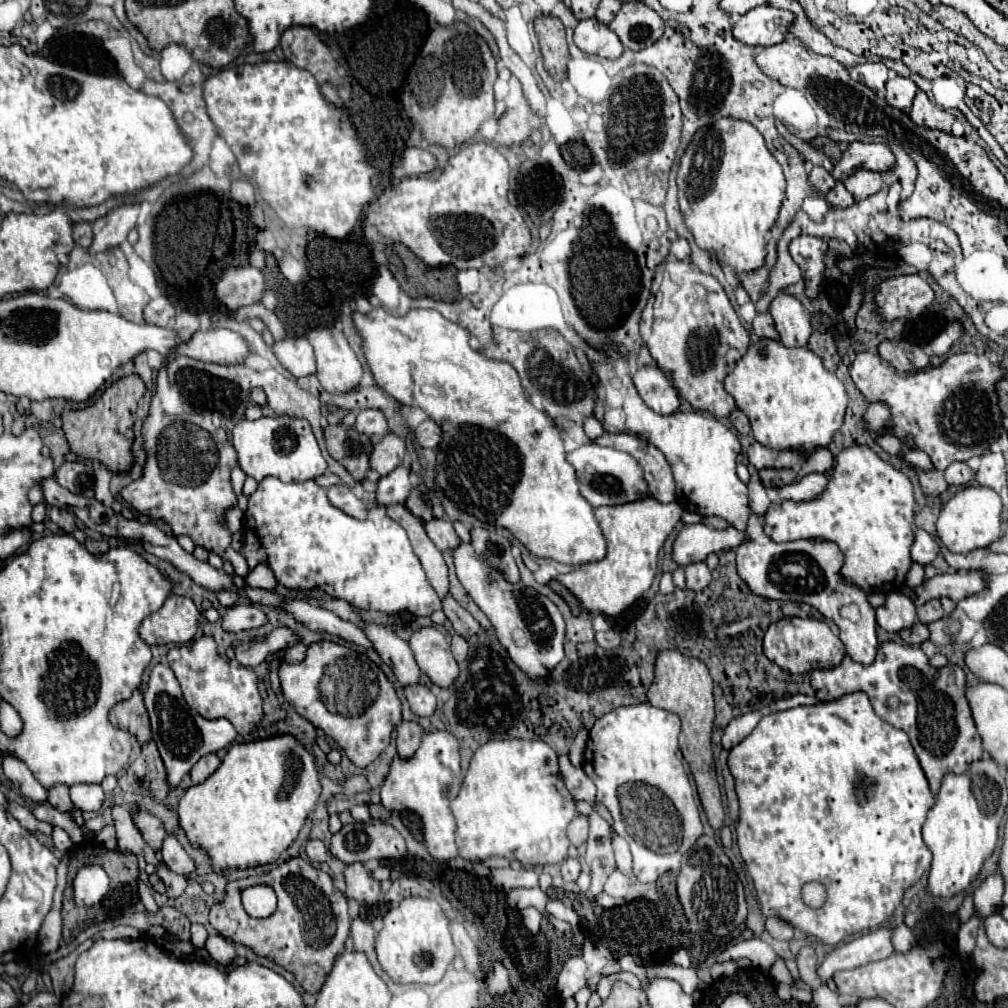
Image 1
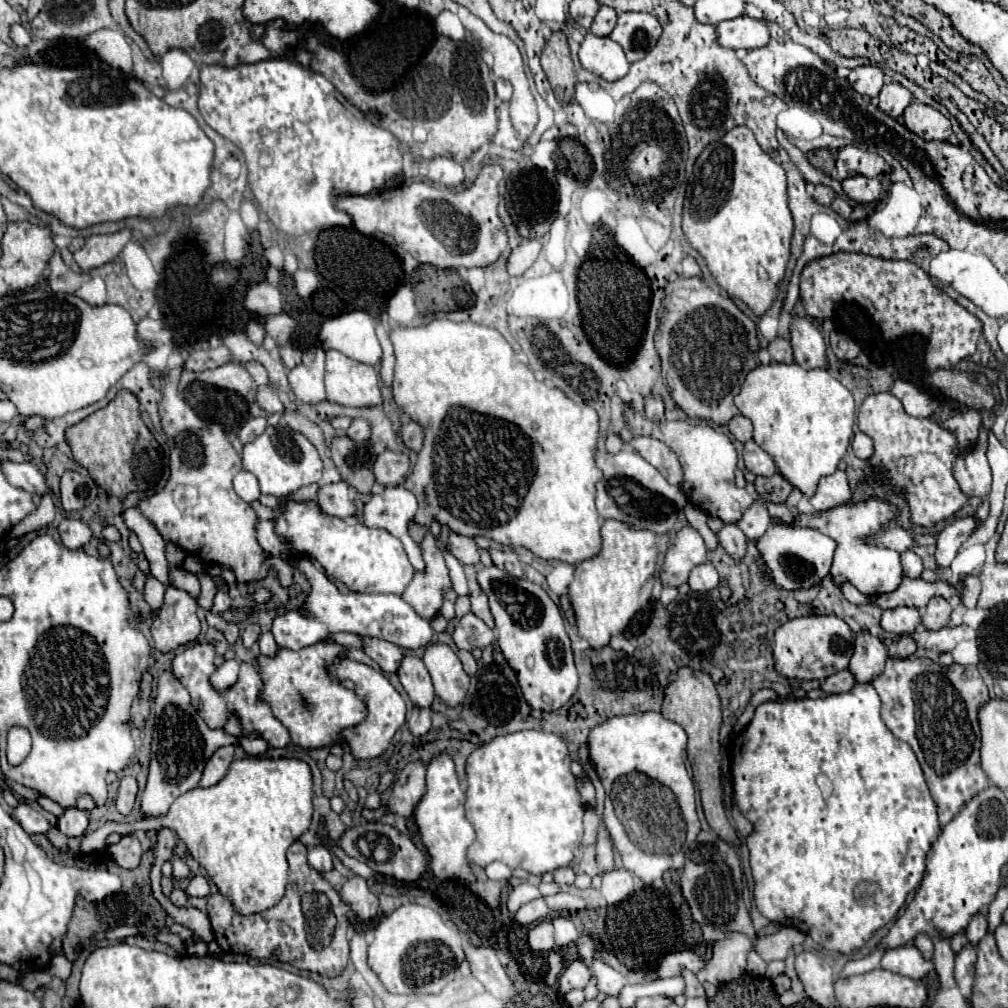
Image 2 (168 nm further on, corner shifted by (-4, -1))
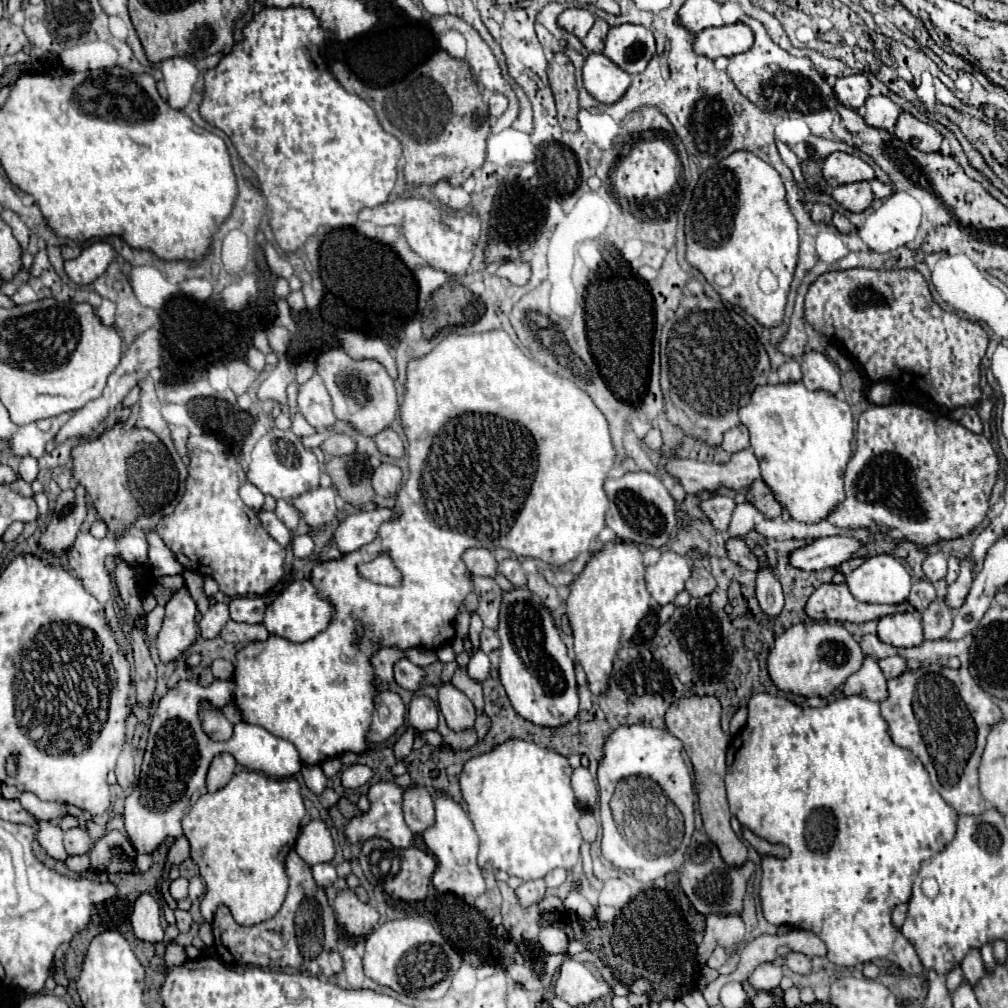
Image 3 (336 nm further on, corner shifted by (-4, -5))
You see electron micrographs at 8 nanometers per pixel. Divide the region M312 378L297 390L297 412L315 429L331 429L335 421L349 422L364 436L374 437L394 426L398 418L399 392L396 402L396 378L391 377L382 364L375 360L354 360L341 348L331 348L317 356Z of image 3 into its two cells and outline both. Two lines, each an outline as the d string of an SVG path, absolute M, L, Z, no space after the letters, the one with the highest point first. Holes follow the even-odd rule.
M331 348L317 356L316 371L324 381L331 397L331 406L337 420L349 422L364 436L374 437L386 428L394 426L398 418L399 392L396 402L396 378L391 377L382 364L375 360L354 360L341 348Z
M318 373L297 390L297 412L315 429L331 429L337 418L331 406L331 397Z

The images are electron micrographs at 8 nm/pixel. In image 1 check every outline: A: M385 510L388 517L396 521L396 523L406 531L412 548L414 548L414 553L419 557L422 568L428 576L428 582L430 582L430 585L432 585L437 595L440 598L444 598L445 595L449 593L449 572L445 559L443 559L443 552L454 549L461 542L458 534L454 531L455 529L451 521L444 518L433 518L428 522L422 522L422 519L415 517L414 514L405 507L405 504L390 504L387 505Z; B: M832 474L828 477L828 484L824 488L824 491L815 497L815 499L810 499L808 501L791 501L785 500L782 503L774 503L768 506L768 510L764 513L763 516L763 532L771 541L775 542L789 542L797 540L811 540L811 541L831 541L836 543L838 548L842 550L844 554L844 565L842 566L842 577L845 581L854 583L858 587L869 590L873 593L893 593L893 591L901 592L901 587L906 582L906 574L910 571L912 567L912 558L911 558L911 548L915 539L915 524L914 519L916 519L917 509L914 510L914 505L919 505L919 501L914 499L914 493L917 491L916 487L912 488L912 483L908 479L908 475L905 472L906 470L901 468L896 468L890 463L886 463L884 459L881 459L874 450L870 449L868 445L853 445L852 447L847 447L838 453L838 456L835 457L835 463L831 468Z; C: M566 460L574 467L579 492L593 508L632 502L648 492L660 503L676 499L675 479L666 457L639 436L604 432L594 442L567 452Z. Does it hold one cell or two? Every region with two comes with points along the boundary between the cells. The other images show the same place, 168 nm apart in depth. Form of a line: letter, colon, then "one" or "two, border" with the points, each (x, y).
A: two, border (424, 522), (423, 529), (427, 536), (442, 552)
B: one
C: two, border (593, 442), (603, 446), (612, 446), (627, 452), (638, 463), (649, 491)

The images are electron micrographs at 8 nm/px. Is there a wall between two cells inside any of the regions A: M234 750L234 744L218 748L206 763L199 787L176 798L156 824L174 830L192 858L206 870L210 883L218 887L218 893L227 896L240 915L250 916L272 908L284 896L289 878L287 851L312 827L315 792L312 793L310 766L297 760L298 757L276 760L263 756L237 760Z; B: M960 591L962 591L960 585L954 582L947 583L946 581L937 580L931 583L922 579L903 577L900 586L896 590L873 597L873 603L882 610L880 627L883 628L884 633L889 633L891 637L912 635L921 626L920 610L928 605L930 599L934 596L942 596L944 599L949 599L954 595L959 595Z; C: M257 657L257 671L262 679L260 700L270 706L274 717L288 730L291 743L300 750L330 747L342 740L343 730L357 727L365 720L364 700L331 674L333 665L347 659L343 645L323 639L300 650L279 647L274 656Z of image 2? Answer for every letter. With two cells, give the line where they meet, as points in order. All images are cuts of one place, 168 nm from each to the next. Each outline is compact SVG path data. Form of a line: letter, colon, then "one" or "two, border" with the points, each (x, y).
A: two, border (235, 759), (228, 767), (227, 772), (216, 783), (207, 787), (199, 787)
B: two, border (919, 610), (916, 607), (901, 605), (882, 611)
C: one

